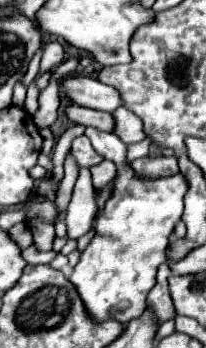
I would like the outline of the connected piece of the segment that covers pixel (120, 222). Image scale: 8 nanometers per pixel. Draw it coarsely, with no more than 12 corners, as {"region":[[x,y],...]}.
{"region":[[114,133],[112,197],[70,281],[96,323],[146,309],[182,217],[180,173],[138,179]]}

